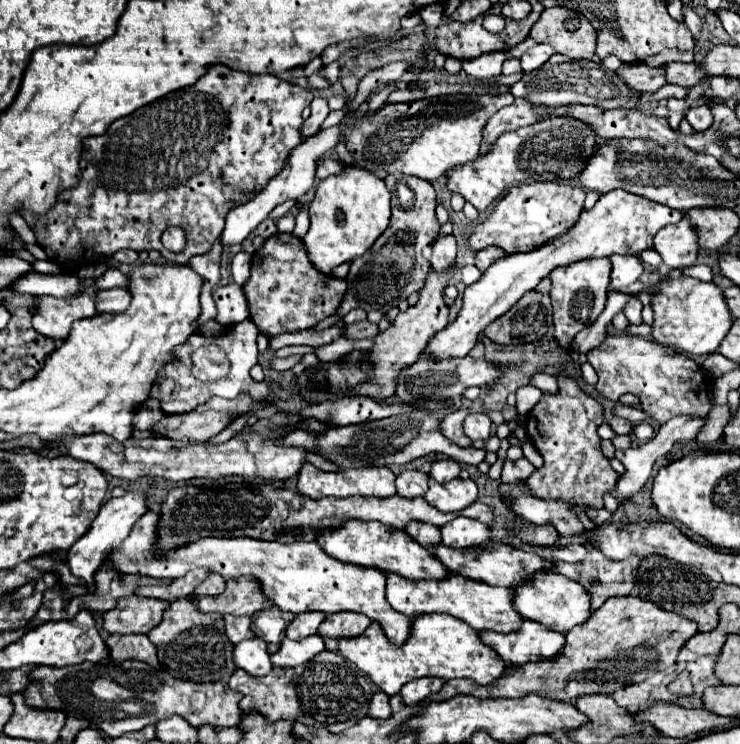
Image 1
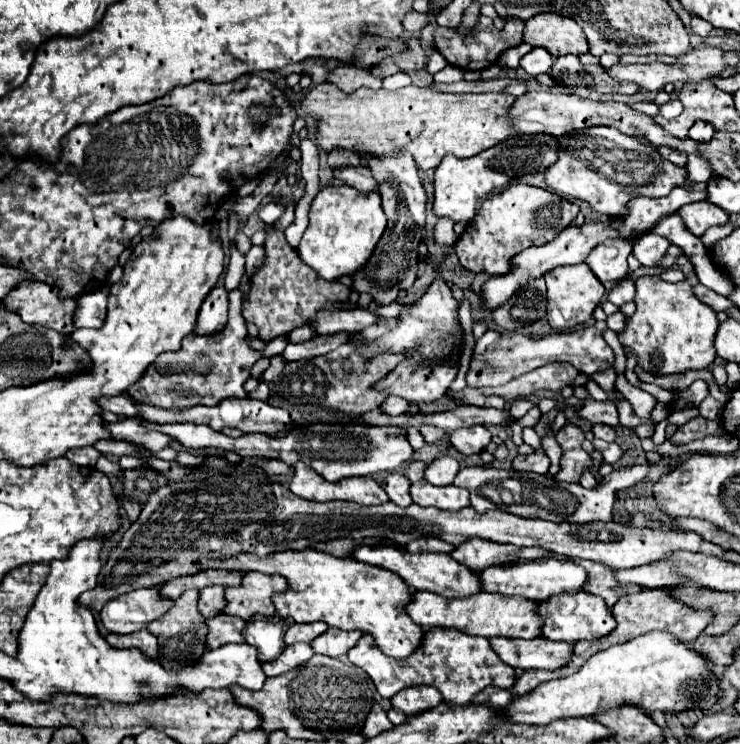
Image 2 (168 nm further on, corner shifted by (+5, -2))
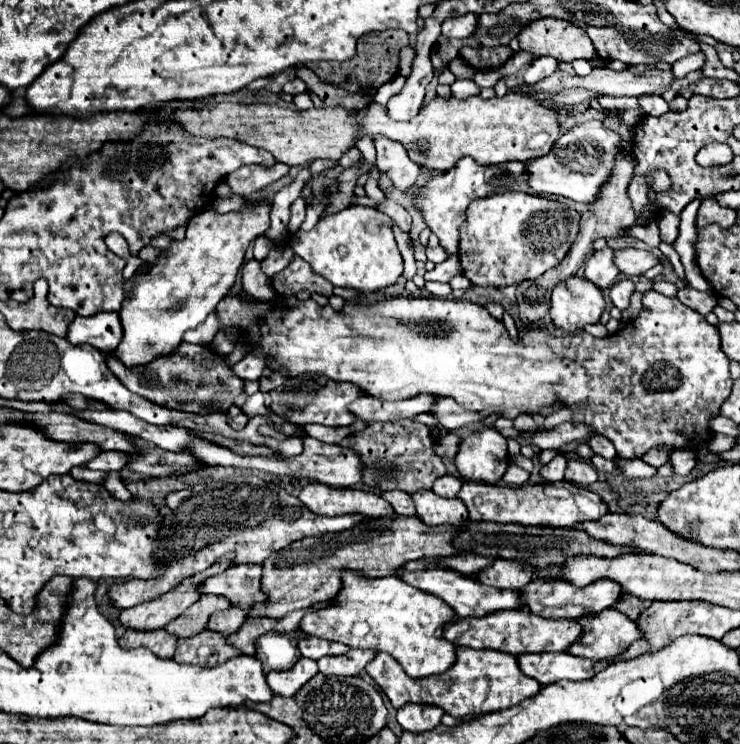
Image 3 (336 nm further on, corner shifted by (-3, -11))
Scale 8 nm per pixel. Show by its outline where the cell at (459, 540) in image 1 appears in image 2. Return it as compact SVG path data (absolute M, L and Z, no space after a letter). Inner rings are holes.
M469 538L461 544L457 544L451 552L451 558L461 562L463 566L481 572L487 566L497 566L497 564L511 564L517 558L525 560L535 560L535 558L545 558L553 556L551 550L545 550L541 546L531 546L531 548L517 548L513 544L497 544L491 540L483 538Z

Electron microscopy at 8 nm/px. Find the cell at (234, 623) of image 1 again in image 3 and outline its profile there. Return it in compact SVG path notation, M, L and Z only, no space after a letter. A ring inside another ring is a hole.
M201 631L197 635L177 641L173 659L177 663L195 663L201 667L215 667L239 655L239 649L231 647L223 635Z

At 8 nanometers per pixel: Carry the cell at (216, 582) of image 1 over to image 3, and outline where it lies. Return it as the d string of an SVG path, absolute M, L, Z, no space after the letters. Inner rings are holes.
M231 607L227 611L215 611L215 615L211 615L207 629L209 631L217 631L221 635L231 635L235 633L245 621L245 613L239 611L239 607Z

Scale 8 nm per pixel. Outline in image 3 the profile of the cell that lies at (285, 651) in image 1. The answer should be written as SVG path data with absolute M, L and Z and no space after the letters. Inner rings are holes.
M301 657L287 671L271 671L267 675L267 683L273 689L273 693L283 697L293 697L315 673L317 673L317 663L313 659Z

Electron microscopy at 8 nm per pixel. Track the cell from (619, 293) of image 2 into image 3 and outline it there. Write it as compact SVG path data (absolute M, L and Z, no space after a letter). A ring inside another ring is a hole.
M621 279L617 281L613 287L611 287L611 303L617 307L617 309L627 309L629 307L629 297L633 293L633 281L631 279Z

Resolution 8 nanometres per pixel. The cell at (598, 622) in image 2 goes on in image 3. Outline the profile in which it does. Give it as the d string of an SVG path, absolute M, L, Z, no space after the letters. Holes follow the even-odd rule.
M617 609L601 611L599 615L589 615L587 619L577 619L587 627L583 639L571 647L571 655L591 659L595 663L613 663L633 641L643 639L637 623L633 623L625 613Z

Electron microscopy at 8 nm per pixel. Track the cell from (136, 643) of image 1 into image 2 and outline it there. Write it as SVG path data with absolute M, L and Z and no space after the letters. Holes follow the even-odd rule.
M139 630L139 632L131 632L131 634L107 634L105 638L113 648L137 648L141 650L147 658L155 660L157 658L157 640L151 632L147 630Z

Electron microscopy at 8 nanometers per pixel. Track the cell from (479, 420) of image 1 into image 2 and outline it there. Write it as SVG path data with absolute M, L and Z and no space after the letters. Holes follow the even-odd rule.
M475 424L475 426L467 426L451 432L449 442L461 454L479 454L491 442L491 432L485 426Z

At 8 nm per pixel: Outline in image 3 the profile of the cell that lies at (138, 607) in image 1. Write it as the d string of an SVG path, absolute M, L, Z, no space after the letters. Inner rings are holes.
M225 553L223 557L219 557L219 561L215 565L211 565L209 569L185 579L179 587L171 589L169 593L165 593L165 595L161 595L153 601L123 609L121 615L119 615L121 625L127 627L127 629L139 629L139 631L163 629L169 621L179 617L189 605L193 605L199 599L197 587L207 577L223 573L233 563L235 563L235 553Z

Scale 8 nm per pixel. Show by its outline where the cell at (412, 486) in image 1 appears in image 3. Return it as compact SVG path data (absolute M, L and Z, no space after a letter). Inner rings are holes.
M385 491L381 493L381 497L389 501L389 505L395 509L397 515L415 515L415 505L411 501L411 495L407 495L405 491Z

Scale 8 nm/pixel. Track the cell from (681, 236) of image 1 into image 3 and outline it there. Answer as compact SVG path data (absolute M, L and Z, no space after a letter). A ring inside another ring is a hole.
M633 247L615 251L615 265L625 277L643 275L647 269L651 269L657 263L659 263L659 259L649 251L641 251L641 249L633 249Z

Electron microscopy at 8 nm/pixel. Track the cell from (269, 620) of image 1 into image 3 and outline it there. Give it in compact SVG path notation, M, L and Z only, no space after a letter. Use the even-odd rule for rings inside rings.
M267 633L257 639L257 659L263 663L263 671L273 669L291 669L293 663L301 657L293 639L283 633Z

